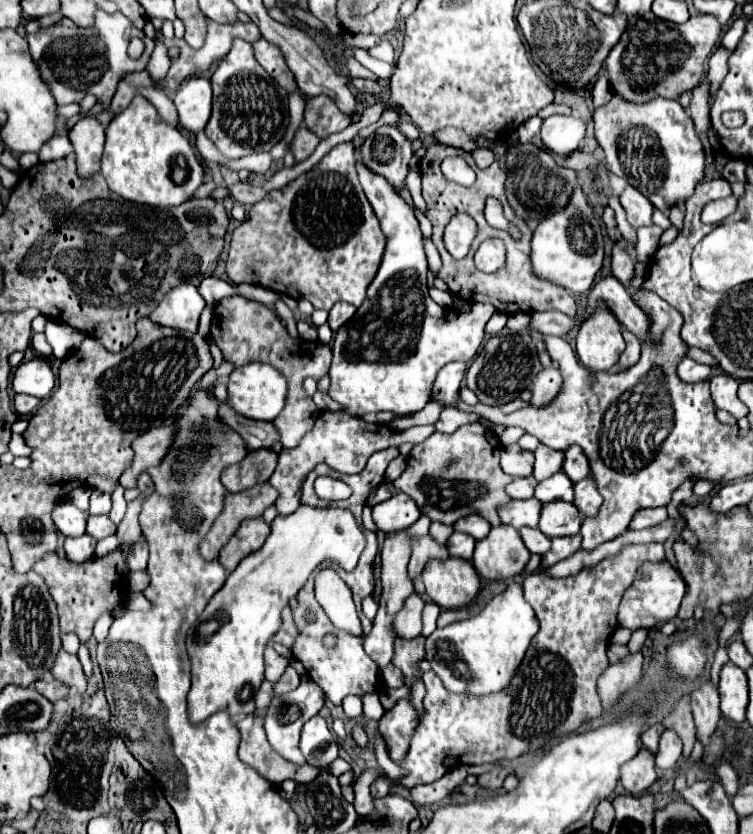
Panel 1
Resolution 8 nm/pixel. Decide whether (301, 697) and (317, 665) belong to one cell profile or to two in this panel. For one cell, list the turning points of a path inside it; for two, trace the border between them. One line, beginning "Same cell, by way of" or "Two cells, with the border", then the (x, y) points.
Two cells, with the border (306, 673), (319, 685), (322, 692), (325, 692), (328, 703)

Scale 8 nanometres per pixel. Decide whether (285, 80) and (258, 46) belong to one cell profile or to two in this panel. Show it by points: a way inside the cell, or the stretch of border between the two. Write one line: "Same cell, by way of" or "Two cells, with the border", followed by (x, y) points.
Same cell, by way of (279, 68)

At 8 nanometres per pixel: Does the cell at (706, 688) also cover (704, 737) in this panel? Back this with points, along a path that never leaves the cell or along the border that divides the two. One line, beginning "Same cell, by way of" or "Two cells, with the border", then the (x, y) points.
Same cell, by way of (706, 712)

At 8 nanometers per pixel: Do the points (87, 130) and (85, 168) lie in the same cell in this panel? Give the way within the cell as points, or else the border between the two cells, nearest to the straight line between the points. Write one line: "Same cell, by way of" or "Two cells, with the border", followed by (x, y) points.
Same cell, by way of (82, 152)

